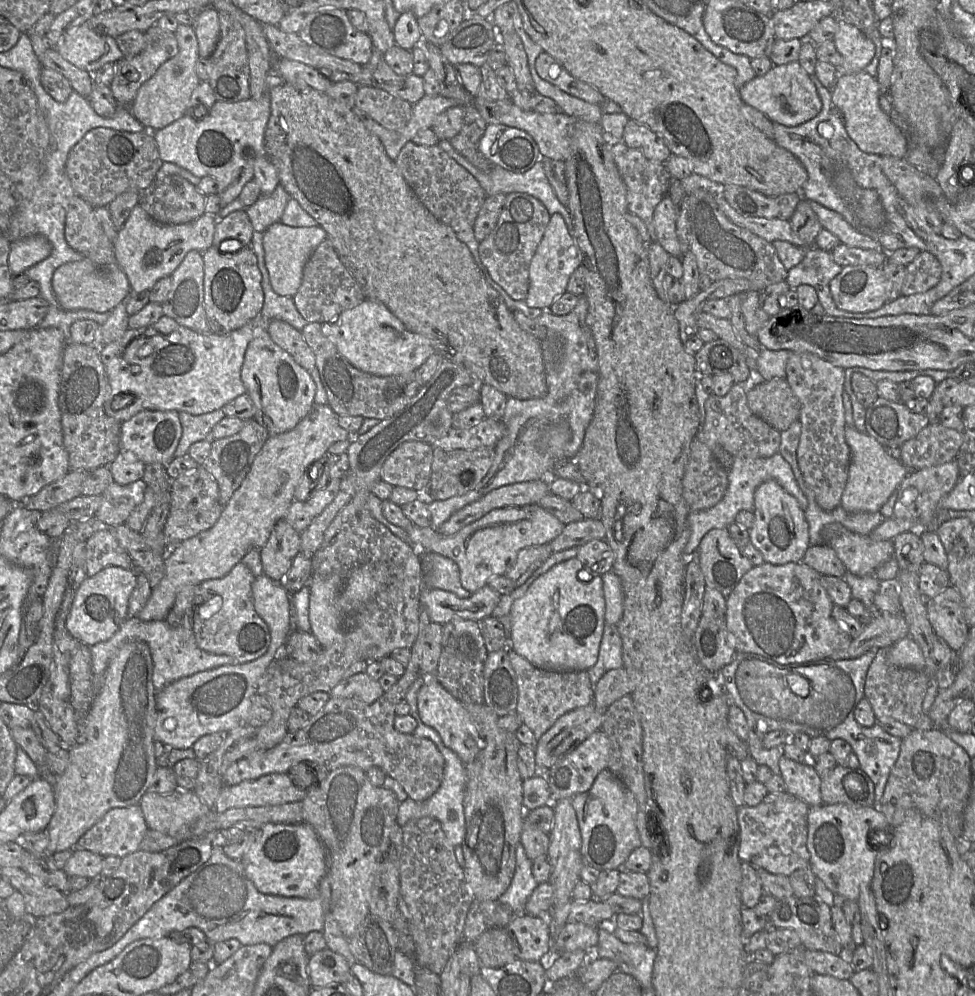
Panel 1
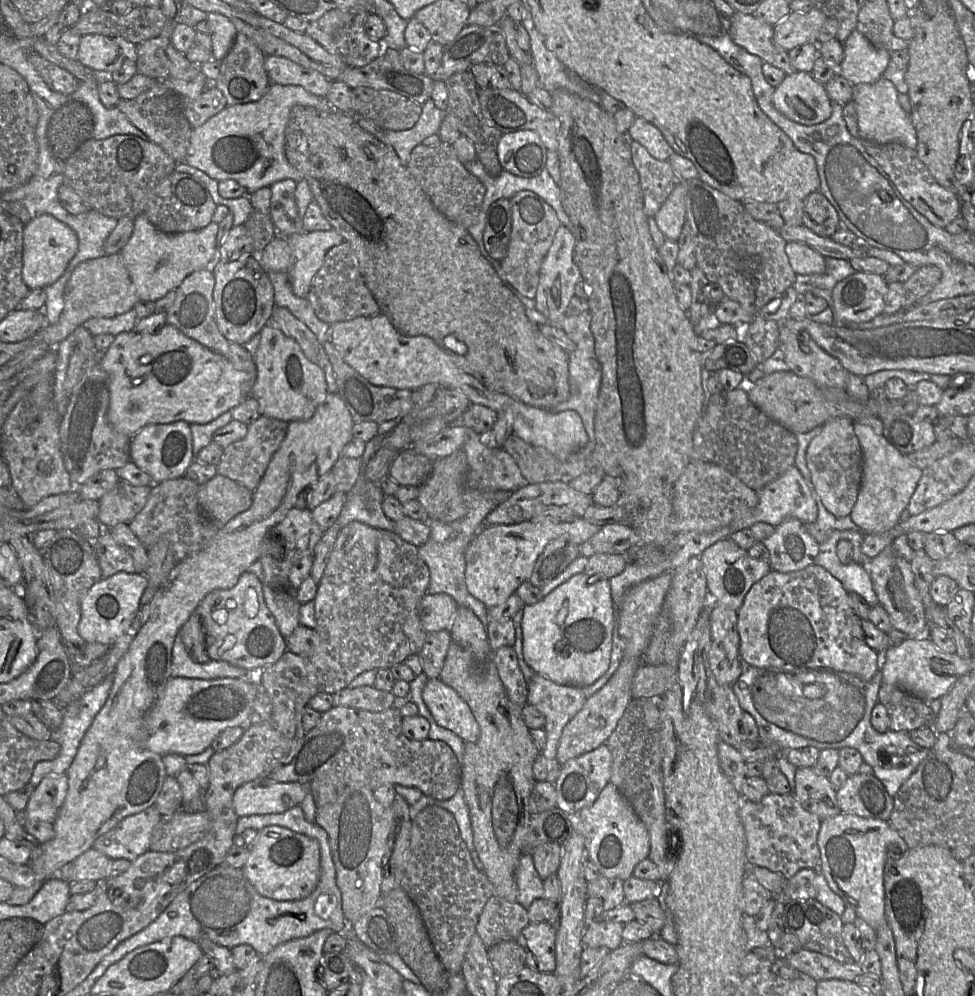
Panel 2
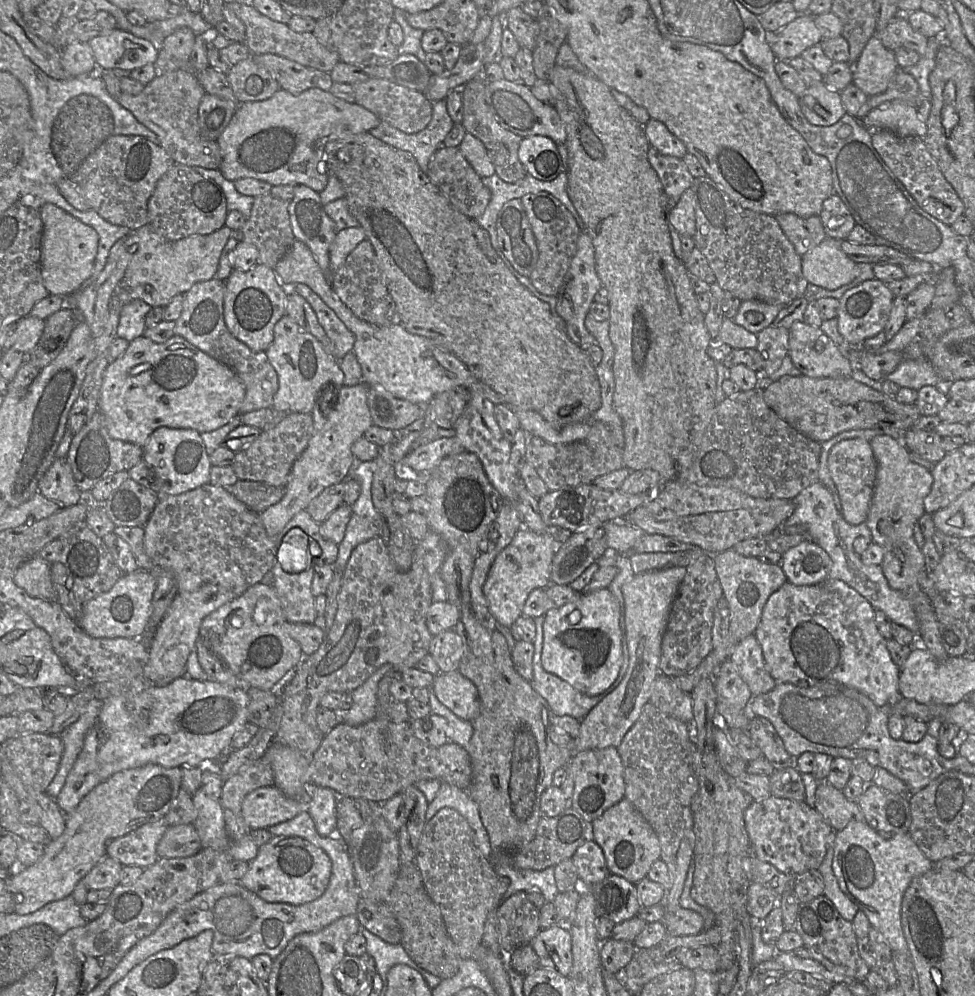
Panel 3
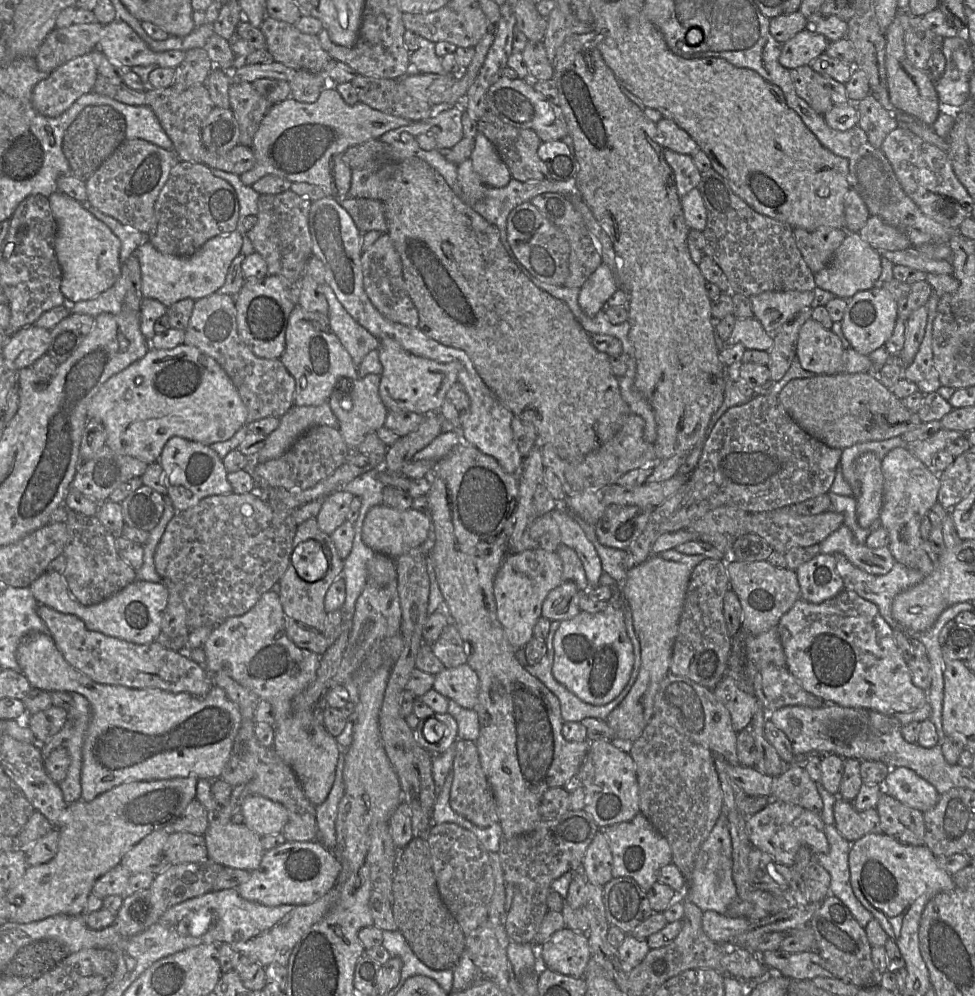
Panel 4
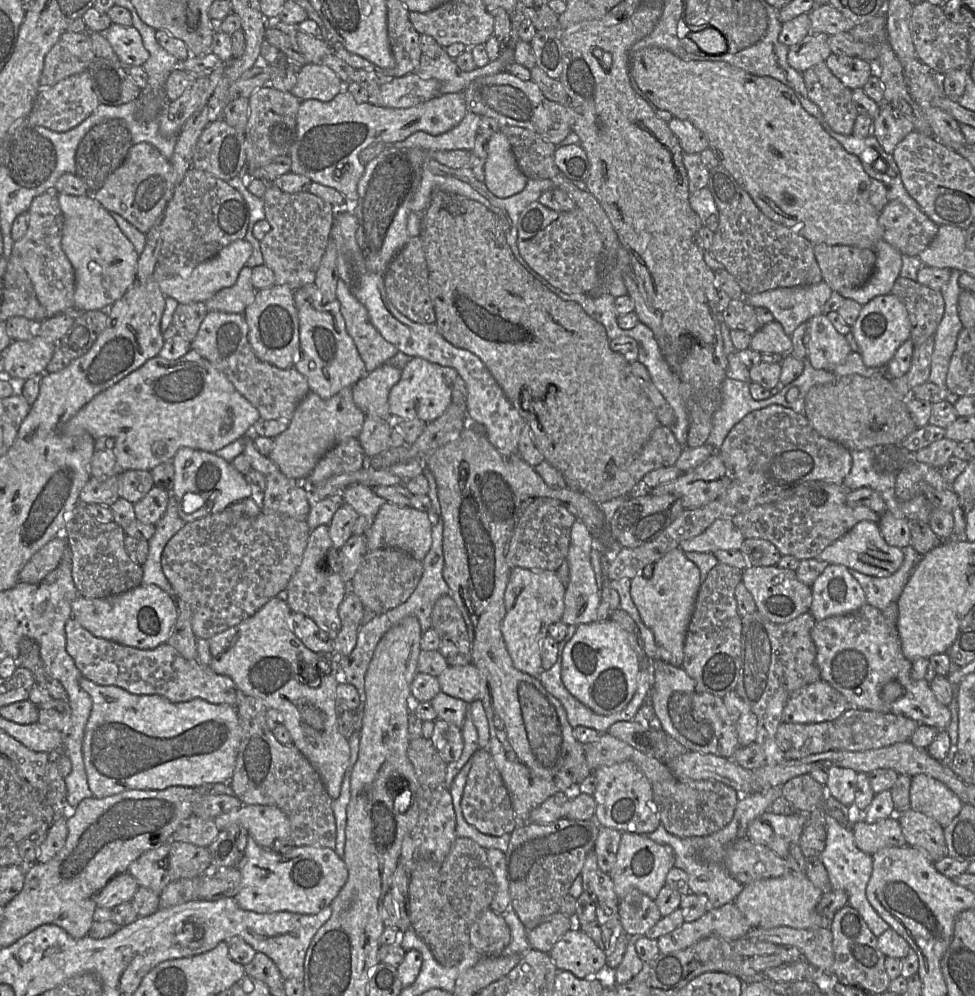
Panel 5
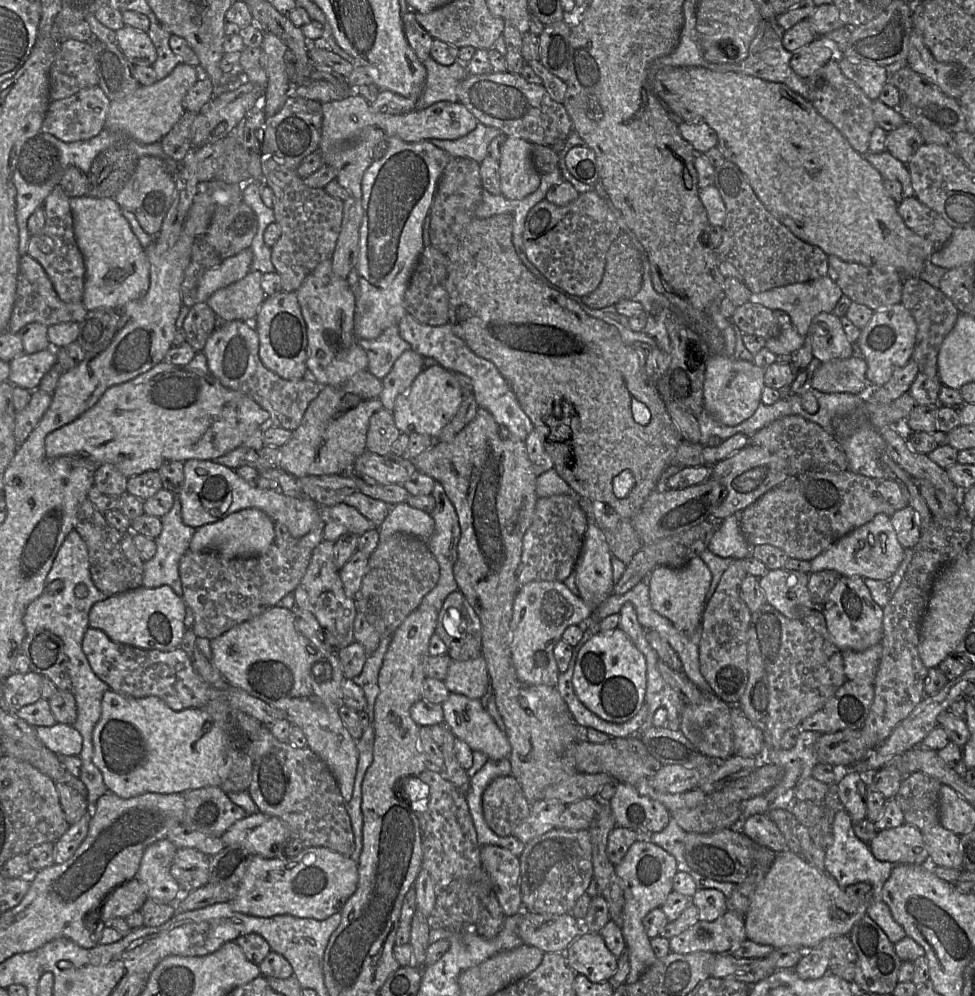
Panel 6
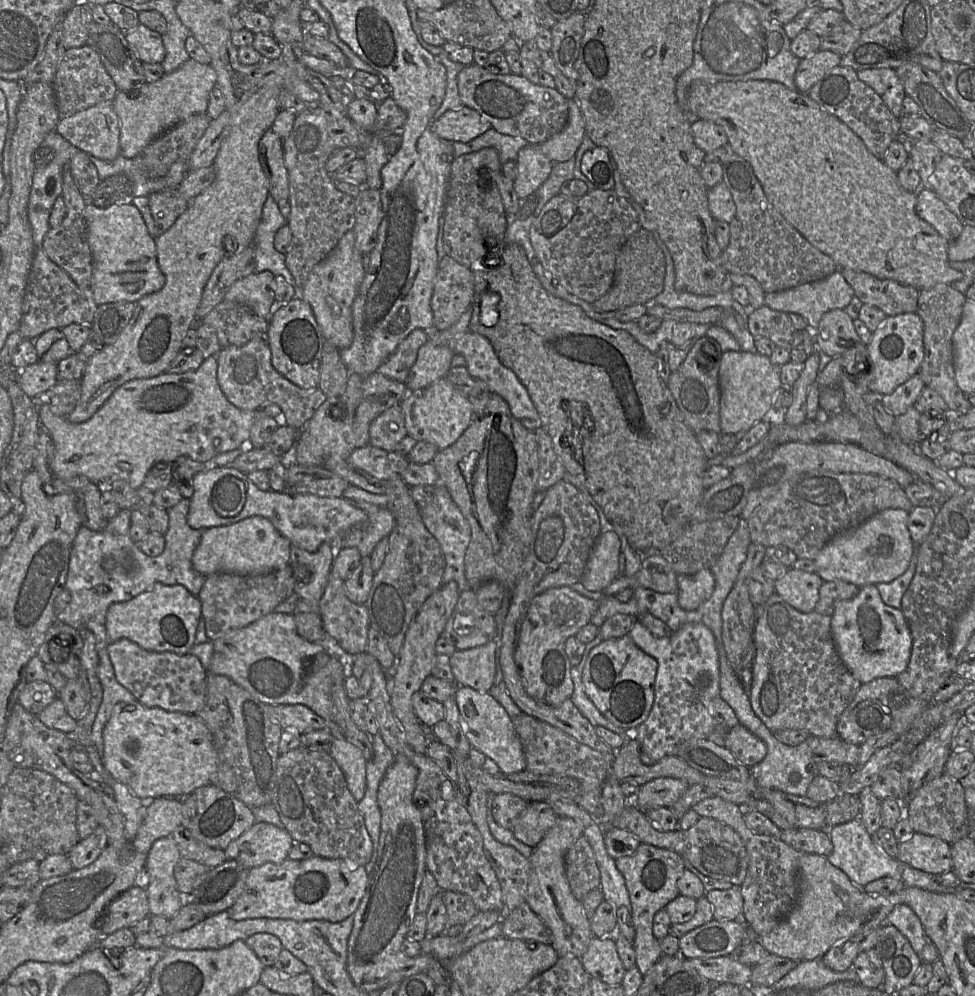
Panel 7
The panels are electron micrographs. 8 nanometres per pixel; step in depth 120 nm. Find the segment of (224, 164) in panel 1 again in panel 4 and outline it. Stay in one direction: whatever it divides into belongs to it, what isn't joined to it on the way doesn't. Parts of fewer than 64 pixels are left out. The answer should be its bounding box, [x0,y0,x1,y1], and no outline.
[239,84,412,198]

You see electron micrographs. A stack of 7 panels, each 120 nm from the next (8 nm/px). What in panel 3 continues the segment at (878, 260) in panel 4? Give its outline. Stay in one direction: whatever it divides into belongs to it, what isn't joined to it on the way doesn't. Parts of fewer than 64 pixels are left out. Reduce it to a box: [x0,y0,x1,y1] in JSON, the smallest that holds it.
[801,237,859,290]

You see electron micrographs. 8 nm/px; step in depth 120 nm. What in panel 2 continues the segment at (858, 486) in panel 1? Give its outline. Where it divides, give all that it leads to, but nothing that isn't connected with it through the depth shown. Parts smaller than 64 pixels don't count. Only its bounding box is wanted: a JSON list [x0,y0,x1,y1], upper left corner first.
[850,421,922,534]

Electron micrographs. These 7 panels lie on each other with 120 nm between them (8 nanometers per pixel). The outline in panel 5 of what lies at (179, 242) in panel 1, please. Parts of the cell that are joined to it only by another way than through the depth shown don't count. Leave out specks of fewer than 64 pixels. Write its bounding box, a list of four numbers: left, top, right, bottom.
[152,239,252,304]

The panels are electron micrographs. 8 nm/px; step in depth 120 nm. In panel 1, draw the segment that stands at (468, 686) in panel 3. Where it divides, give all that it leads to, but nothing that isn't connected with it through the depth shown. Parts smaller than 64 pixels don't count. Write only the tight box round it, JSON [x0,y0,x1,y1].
[417,677,481,764]

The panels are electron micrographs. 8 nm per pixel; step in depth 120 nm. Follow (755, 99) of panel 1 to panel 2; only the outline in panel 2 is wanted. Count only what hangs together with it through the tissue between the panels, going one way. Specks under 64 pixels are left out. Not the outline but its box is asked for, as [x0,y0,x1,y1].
[773,71,832,125]

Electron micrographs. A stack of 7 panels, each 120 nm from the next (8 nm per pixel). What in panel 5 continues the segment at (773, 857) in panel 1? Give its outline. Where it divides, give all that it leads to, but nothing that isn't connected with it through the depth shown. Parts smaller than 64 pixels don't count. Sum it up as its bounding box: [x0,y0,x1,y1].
[747,811,807,858]

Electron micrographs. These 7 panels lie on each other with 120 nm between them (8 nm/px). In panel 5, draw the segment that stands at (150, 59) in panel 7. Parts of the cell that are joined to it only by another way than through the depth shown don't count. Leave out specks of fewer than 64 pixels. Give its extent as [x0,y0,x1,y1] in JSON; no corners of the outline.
[102,24,150,67]

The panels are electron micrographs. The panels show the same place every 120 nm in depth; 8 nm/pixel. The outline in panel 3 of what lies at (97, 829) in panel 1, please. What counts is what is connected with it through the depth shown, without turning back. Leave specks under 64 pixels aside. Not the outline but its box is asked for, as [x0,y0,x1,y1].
[106,818,168,869]

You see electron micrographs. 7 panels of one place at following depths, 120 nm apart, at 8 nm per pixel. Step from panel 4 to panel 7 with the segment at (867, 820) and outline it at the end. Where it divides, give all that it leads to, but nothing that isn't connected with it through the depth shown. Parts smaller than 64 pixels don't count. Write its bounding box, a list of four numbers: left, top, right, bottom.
[896,832,953,875]

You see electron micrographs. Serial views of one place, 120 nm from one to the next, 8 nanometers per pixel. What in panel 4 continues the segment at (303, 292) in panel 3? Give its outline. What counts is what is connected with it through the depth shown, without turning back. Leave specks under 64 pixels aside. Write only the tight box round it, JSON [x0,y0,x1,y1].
[319,285,380,367]

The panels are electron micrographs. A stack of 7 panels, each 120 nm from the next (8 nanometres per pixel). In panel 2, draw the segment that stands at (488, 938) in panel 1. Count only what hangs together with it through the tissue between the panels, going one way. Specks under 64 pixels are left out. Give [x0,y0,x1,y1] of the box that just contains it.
[488,940,526,977]

